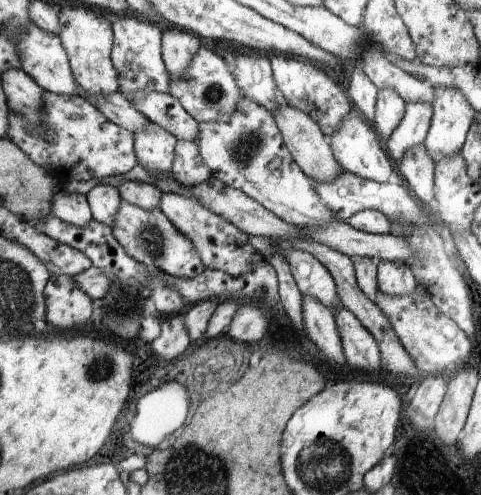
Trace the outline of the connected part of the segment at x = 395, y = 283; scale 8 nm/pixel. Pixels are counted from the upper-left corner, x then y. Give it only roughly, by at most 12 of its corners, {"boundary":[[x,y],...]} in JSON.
{"boundary":[[378,261],[382,292],[404,296],[418,283],[409,263]]}

